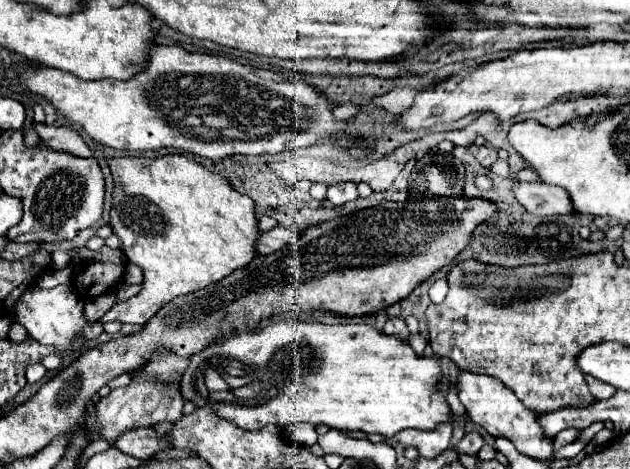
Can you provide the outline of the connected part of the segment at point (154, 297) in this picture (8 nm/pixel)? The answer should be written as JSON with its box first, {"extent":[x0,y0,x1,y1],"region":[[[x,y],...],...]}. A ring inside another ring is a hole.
{"extent":[101,154,259,326],"region":[[[169,154],[163,158],[109,158],[107,164],[115,180],[109,224],[113,228],[113,234],[121,240],[127,262],[137,264],[143,270],[143,284],[137,296],[111,308],[101,318],[103,324],[119,320],[143,326],[161,310],[161,306],[165,306],[173,298],[195,292],[225,278],[235,268],[249,264],[249,260],[255,256],[253,244],[259,228],[253,212],[253,200],[233,190],[227,178],[181,154]]]}

